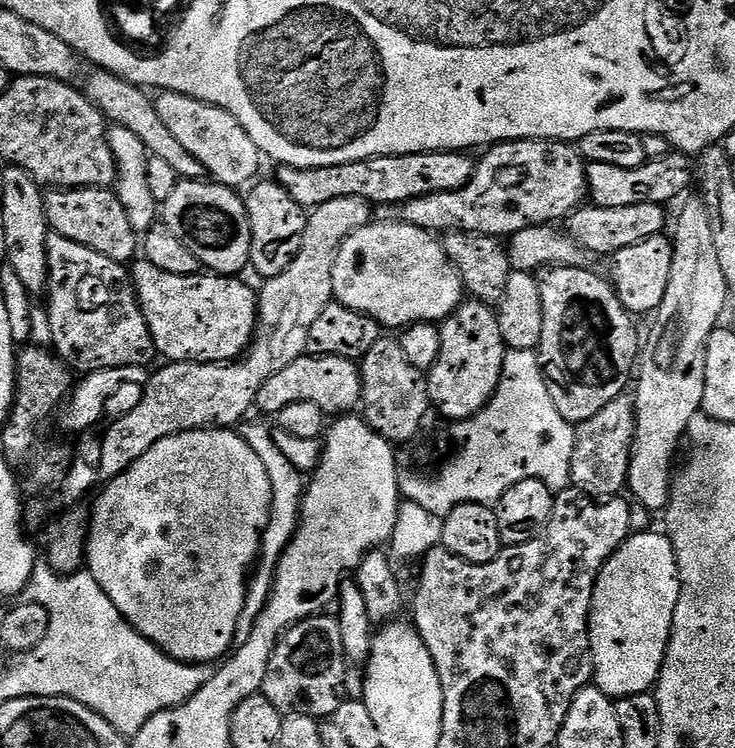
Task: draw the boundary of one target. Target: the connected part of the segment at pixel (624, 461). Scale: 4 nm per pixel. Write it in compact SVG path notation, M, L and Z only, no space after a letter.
M616 396L604 408L588 416L574 428L576 441L572 451L570 480L579 491L593 498L611 498L625 491L628 478L628 459L631 458L632 439L636 435L636 414L633 397Z

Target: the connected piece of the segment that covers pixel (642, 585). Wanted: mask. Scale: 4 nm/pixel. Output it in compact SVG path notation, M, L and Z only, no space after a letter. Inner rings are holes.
M663 531L660 532L640 532L629 535L628 539L609 556L605 564L600 567L599 574L596 575L596 585L592 591L592 606L588 610L588 645L592 651L592 675L595 687L600 688L608 696L619 698L647 692L655 685L657 677L660 676L660 667L664 664L664 651L668 648L668 636L672 633L672 615L676 609L676 603L680 597L680 571L676 565L676 555L672 540Z

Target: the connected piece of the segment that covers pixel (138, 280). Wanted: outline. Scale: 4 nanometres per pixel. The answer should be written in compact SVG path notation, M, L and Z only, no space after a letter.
M145 258L140 262L136 269L131 269L130 275L140 297L140 307L148 319L148 327L157 341L165 340L181 348L184 351L181 353L196 358L216 358L219 352L224 355L221 357L236 358L251 344L258 327L258 292L255 287L252 289L236 276L183 276L180 272L167 272L167 267L153 264Z

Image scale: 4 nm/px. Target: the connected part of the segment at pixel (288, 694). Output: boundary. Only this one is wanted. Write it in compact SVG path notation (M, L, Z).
M317 614L309 616L305 620L299 620L292 625L277 641L268 660L266 678L262 685L262 694L268 698L281 710L295 707L302 698L312 702L311 713L320 718L331 717L337 709L339 701L336 696L348 666L343 648L341 636L341 626L337 617L329 614Z

